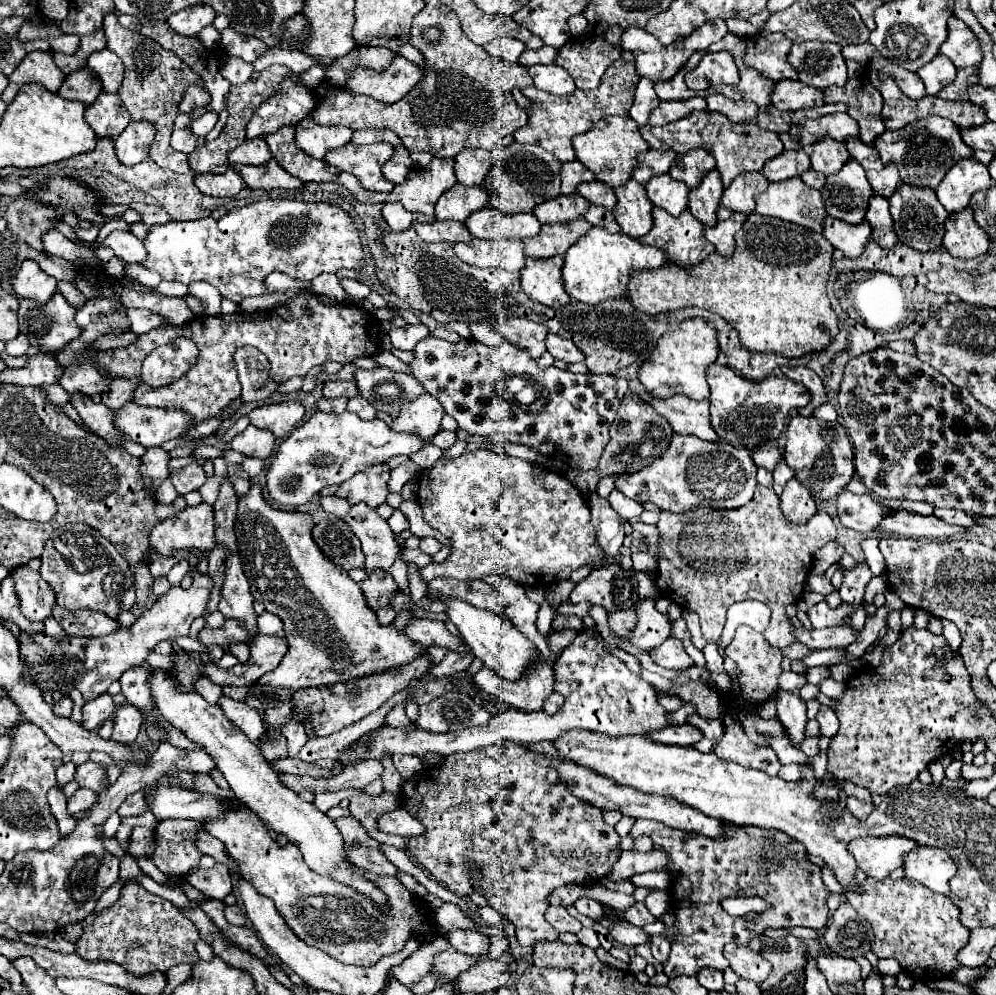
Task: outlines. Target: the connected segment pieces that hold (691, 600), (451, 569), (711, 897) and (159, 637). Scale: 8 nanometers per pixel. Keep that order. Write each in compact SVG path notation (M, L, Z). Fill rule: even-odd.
M757 485L753 499L737 509L719 511L711 507L695 507L679 515L661 511L657 527L661 531L661 561L659 561L659 575L655 581L659 593L699 615L701 633L707 639L707 643L715 643L719 639L725 625L725 613L733 603L755 599L763 601L771 609L771 623L763 631L763 637L777 649L785 649L795 641L793 627L785 615L785 607L797 601L799 595L805 591L805 581L811 571L815 551L831 543L837 535L833 519L823 509L819 509L805 525L795 525L787 521L781 513L777 493L771 487L763 485Z
M477 449L477 451L465 451L461 457L457 459L449 459L443 455L431 469L423 469L421 477L419 477L419 483L417 483L417 501L421 503L421 509L423 509L423 519L435 527L437 531L441 531L445 537L451 539L453 543L453 549L447 557L445 563L429 563L427 567L419 569L421 571L421 577L425 583L429 583L431 579L435 577L453 577L453 579L481 579L483 575L503 575L503 577L509 577L521 585L543 585L543 583L557 583L557 581L563 581L563 579L569 579L571 571L587 565L587 563L595 563L595 561L603 561L605 553L603 549L597 545L597 533L595 533L595 527L591 525L591 513L589 513L589 505L587 505L587 497L567 479L563 477L561 473L557 471L543 471L541 465L537 463L527 463L527 461L521 461L521 459L515 459L515 457L501 457L493 451L487 451L487 449Z
M637 819L629 835L633 839L649 835L653 839L653 849L665 851L669 859L665 871L671 877L669 891L673 893L675 937L671 941L669 959L663 963L663 973L667 977L697 977L705 967L725 971L723 947L727 943L747 947L751 939L761 937L765 929L809 927L819 931L829 923L829 889L821 879L821 867L807 859L807 851L799 841L779 829L739 827L723 821L723 835L707 837ZM727 897L761 897L769 907L749 921L745 917L733 917L721 907L721 901Z
M193 569L193 585L189 589L171 587L163 599L145 611L131 627L121 627L119 631L99 637L49 637L45 633L21 633L21 657L27 657L27 679L31 679L41 693L61 693L67 695L71 689L81 691L85 701L97 699L103 695L113 681L137 665L143 665L147 653L159 641L171 641L179 635L189 635L189 627L195 617L205 613L205 605L211 593L211 579Z

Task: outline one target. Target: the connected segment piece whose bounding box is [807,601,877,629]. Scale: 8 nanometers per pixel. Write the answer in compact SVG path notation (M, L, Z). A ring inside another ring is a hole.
M821 601L821 603L813 605L807 615L815 629L823 629L823 627L835 627L835 625L845 623L845 617L851 617L861 607L865 609L867 617L873 617L877 613L877 607L871 603L857 603L857 605L841 603L839 607L829 607L825 601Z

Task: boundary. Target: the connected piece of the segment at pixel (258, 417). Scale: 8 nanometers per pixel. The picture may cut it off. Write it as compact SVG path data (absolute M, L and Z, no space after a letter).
M285 401L261 405L249 413L249 419L255 427L271 431L277 439L285 439L303 421L303 415L305 407L301 403Z

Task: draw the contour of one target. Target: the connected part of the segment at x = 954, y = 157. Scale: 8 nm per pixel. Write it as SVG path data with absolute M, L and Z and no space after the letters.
M929 117L915 123L905 125L899 131L885 131L881 133L873 147L879 151L879 157L883 163L897 163L901 179L911 185L921 187L937 187L959 159L967 159L973 155L973 149L967 147L959 135L959 127L953 125L949 119L943 117Z

